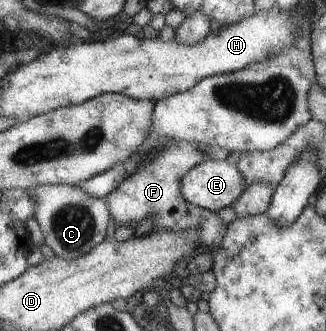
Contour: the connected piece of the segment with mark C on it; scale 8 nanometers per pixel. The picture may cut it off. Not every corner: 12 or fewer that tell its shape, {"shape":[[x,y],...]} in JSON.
{"shape":[[79,186],[26,189],[44,244],[64,260],[110,235],[102,198]]}

